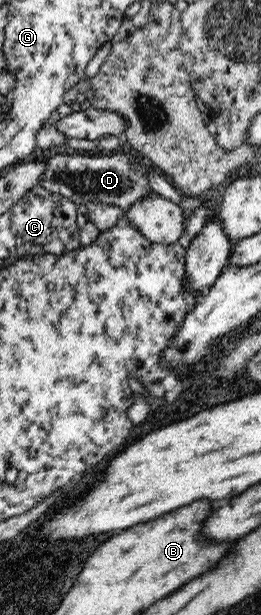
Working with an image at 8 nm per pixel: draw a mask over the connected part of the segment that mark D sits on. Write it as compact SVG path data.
M65 150L49 151L44 159L45 169L39 177L37 185L51 193L61 194L73 201L75 205L83 205L90 201L112 203L127 210L137 199L145 197L152 191L141 168L134 170L129 167L129 161L140 164L135 157L125 154L108 156L86 156L73 154Z

